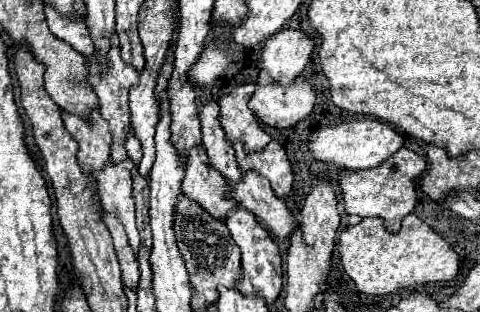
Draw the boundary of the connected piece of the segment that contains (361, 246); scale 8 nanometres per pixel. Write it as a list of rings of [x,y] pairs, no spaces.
[[[408,214],[402,220],[398,234],[386,232],[382,220],[378,218],[366,218],[344,230],[340,234],[340,260],[358,292],[368,296],[382,296],[400,288],[446,282],[458,274],[458,254],[416,214]]]

